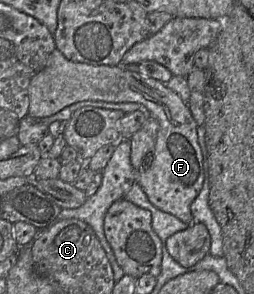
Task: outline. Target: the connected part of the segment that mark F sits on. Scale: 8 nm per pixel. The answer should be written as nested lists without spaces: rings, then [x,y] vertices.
[[[57,49],[50,54],[43,70],[31,79],[29,86],[29,113],[34,119],[50,117],[66,107],[82,101],[102,101],[107,103],[138,103],[148,117],[158,122],[159,129],[154,146],[154,151],[144,169],[137,172],[137,182],[148,200],[159,210],[177,217],[187,225],[193,223],[190,206],[200,192],[205,173],[200,147],[197,140],[197,124],[194,121],[188,105],[165,84],[144,77],[139,73],[129,71],[122,65],[105,66],[89,65],[73,62]]]

